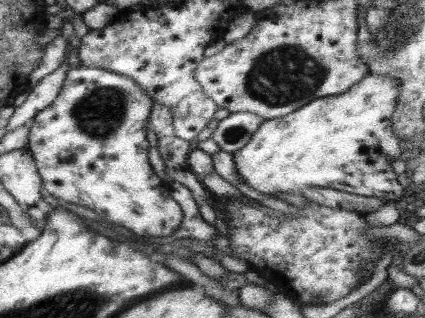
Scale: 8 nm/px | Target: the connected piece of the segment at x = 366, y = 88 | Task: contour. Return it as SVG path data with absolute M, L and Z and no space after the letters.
M367 74L343 94L316 98L282 117L262 119L245 146L232 152L239 181L259 194L273 198L276 194L301 194L301 191L312 187L377 198L386 203L397 202L404 189L389 166L395 158L402 158L405 151L399 148L390 121L397 95L398 82L394 78Z

